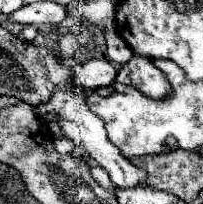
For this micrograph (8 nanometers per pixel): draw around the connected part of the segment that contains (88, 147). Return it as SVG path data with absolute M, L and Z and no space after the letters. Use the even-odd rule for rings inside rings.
M74 86L68 88L68 90L64 90L64 88L62 88L62 90L56 90L56 94L50 98L48 104L36 106L36 114L38 114L40 120L46 120L44 114L46 114L46 112L52 112L52 110L58 114L58 124L60 124L64 136L70 138L70 140L74 140L76 146L84 146L84 150L86 150L104 170L108 170L110 180L112 180L114 184L118 184L120 188L146 186L146 184L144 184L144 180L146 180L146 170L142 170L140 166L128 162L128 160L116 150L116 146L110 144L110 140L106 138L106 128L104 128L102 118L98 118L98 116L86 106L84 98L74 90Z

